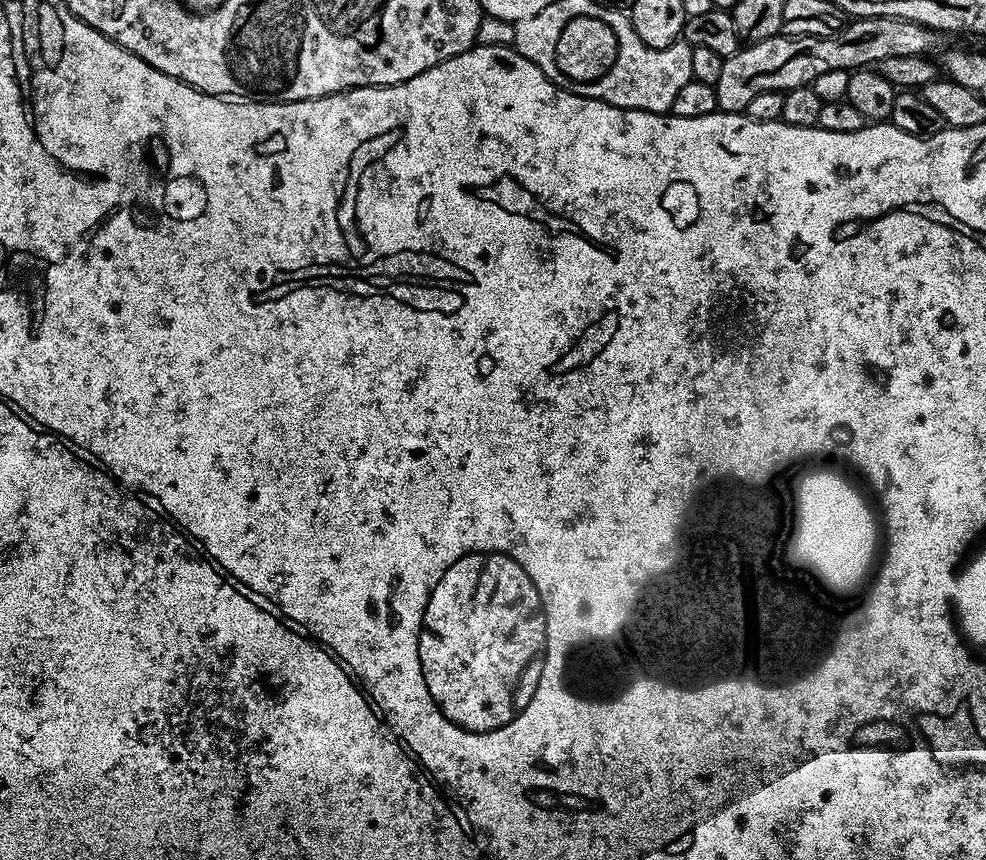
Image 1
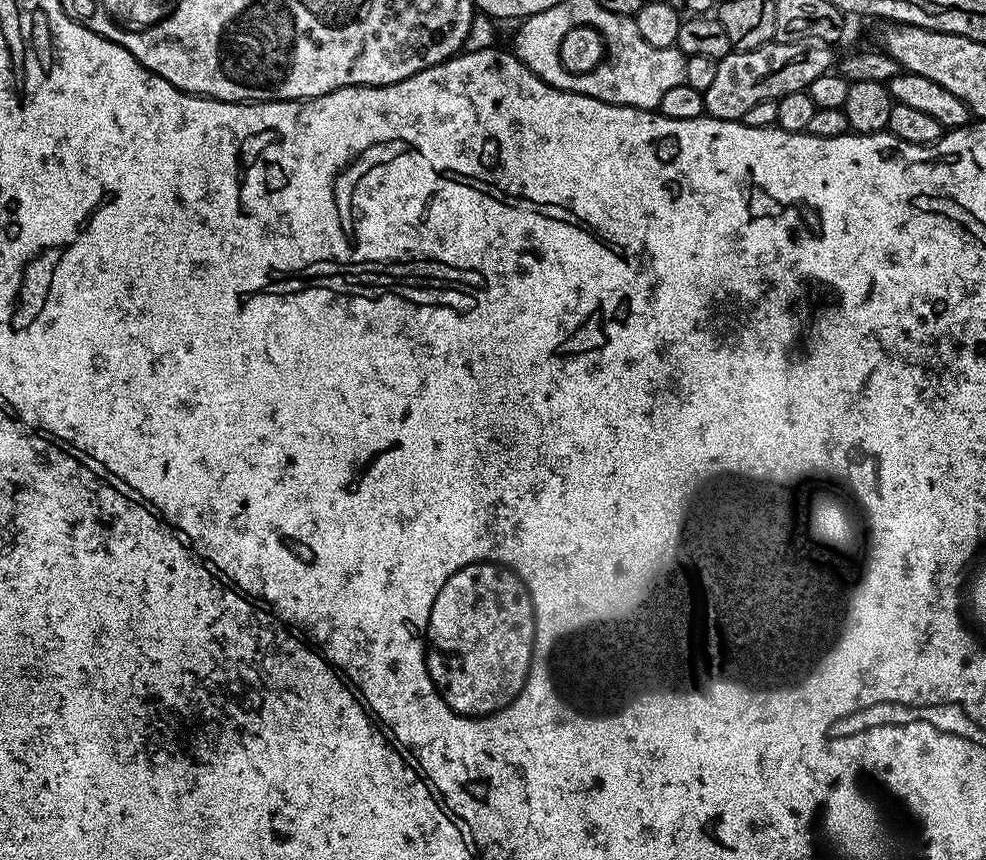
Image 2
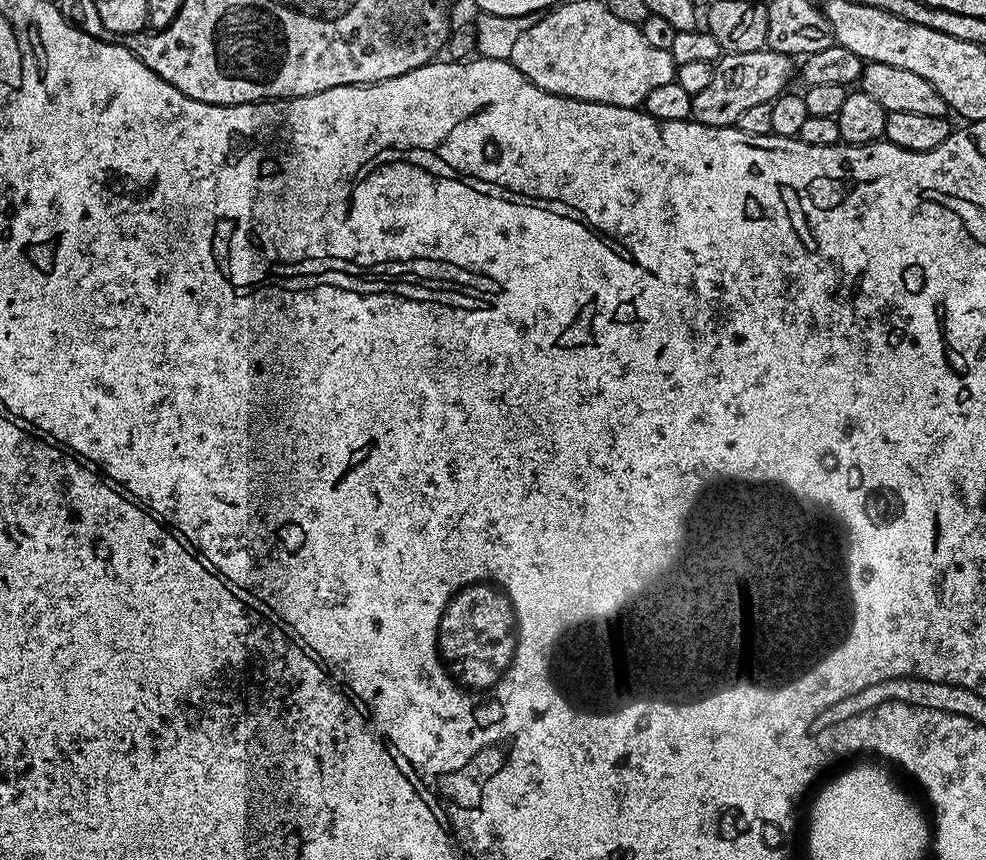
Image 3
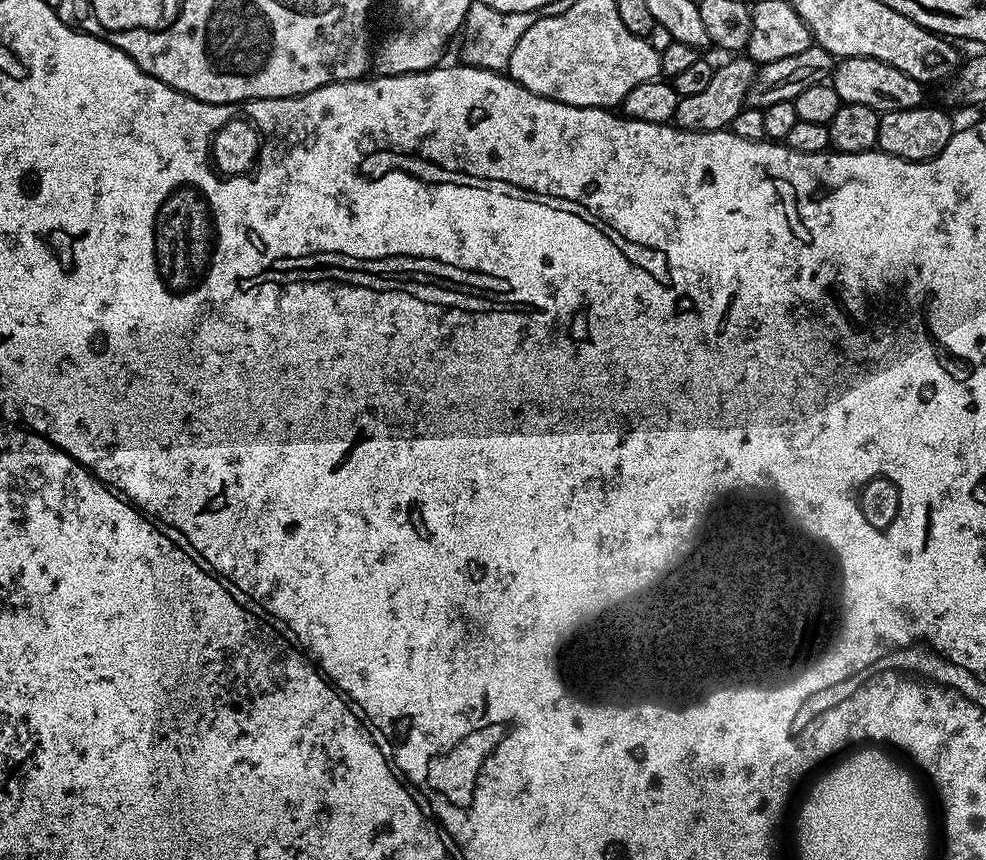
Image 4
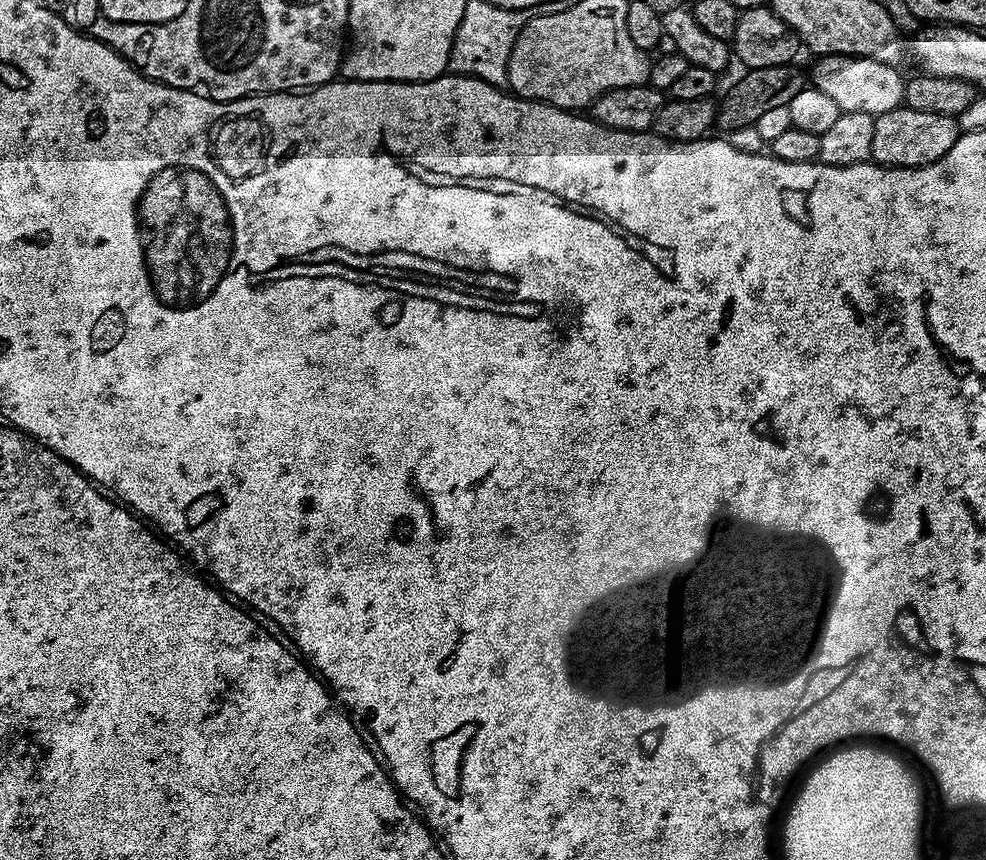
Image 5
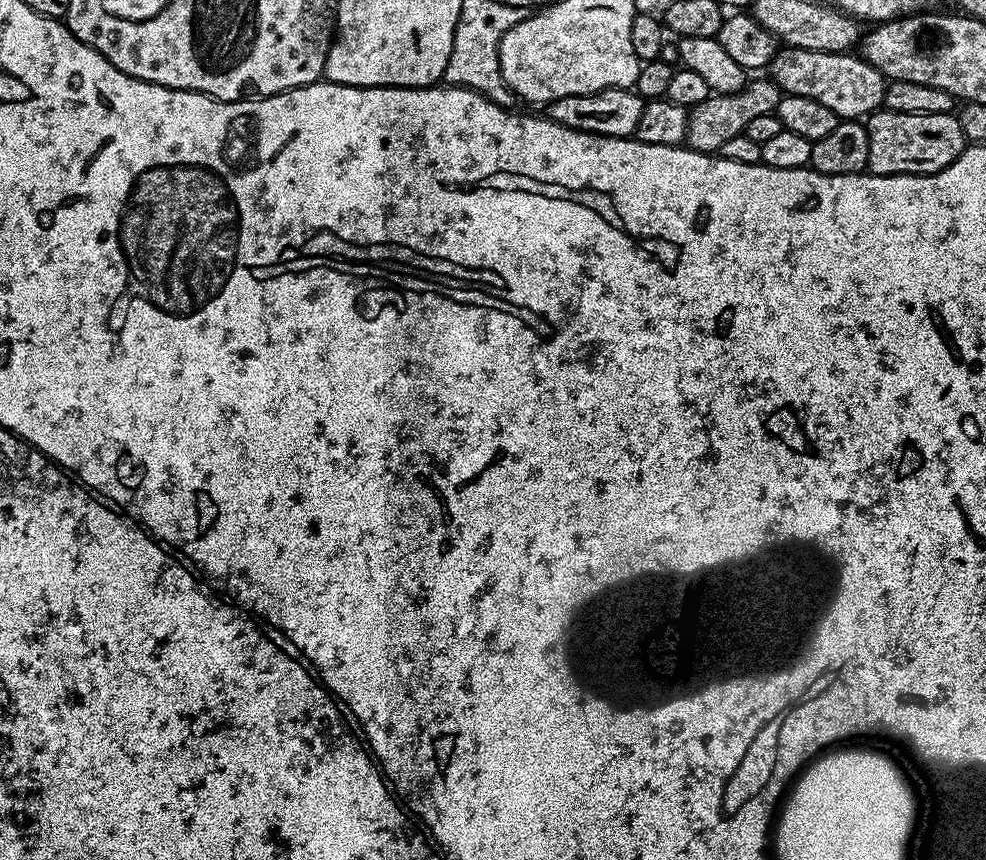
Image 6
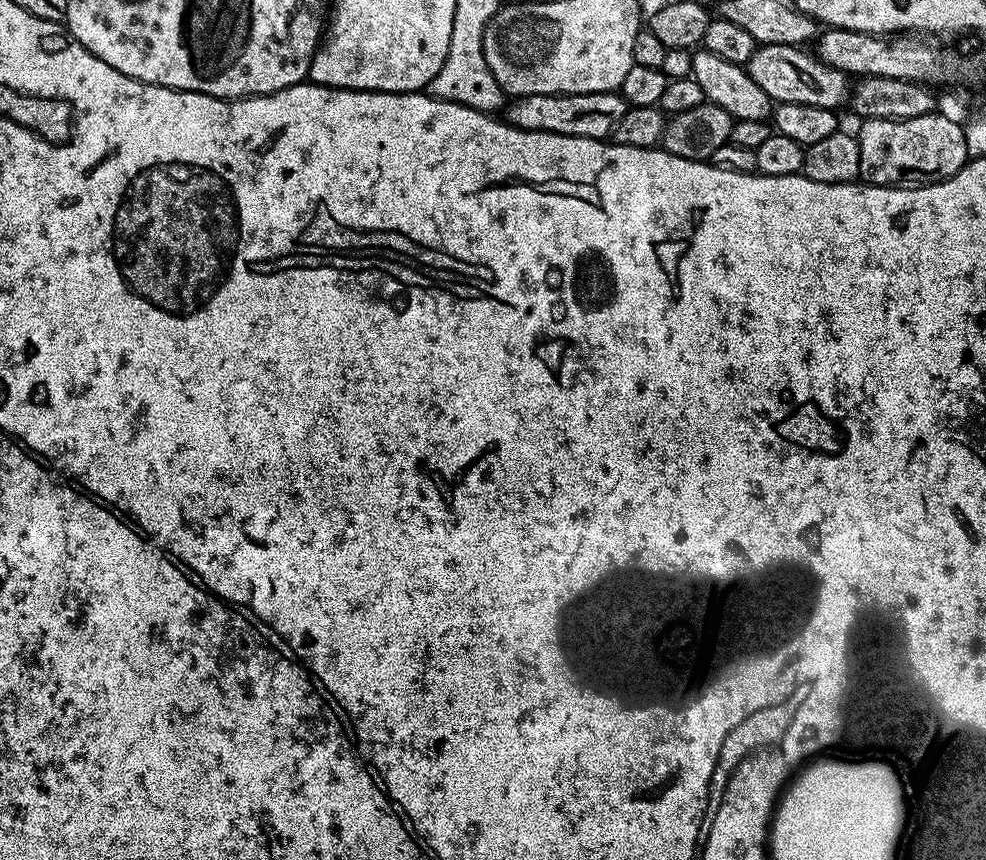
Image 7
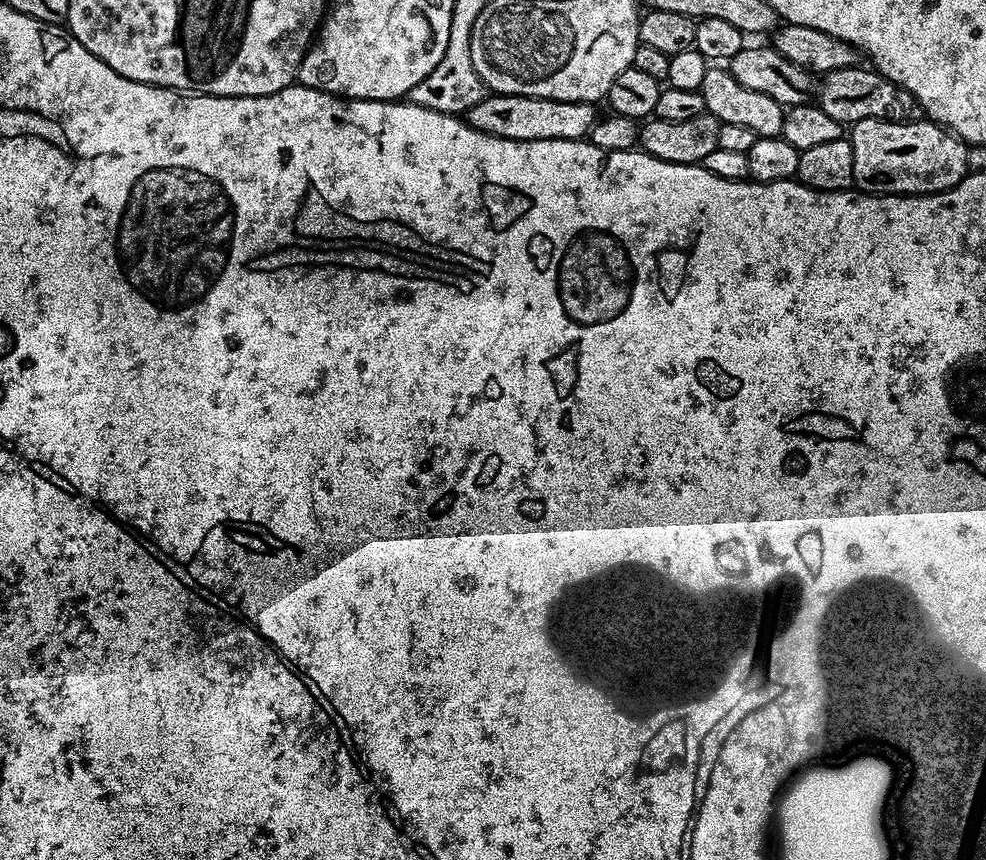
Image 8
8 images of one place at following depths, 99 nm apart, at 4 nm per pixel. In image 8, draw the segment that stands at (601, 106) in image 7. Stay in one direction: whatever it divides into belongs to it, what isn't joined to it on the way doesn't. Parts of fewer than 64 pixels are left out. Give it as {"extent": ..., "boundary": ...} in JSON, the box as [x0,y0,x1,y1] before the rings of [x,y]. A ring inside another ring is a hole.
{"extent":[466,94,598,140],"boundary":[[[488,94],[478,106],[466,113],[468,124],[482,134],[511,140],[582,140],[598,119],[596,104],[558,102],[533,96],[501,96]]]}

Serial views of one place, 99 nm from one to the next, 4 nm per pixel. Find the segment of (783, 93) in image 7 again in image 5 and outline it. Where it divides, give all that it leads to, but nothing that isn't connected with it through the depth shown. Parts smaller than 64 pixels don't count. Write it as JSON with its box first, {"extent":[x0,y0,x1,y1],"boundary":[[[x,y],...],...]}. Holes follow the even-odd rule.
{"extent":[810,56,906,117],"boundary":[[[822,56],[810,68],[811,87],[822,90],[838,102],[841,112],[861,112],[878,117],[901,107],[906,100],[906,80],[895,64],[874,60],[871,56]]]}

